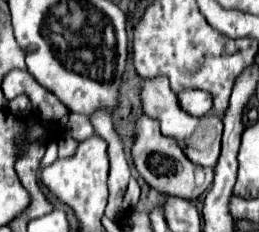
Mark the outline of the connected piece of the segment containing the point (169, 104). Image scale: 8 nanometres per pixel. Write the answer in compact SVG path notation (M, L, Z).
M154 78L154 80L144 80L140 100L144 104L144 114L160 122L162 134L174 138L180 148L184 150L186 156L198 166L214 166L220 156L220 138L222 138L222 120L218 114L208 114L208 116L190 116L182 110L178 104L178 96L170 90L166 78Z

